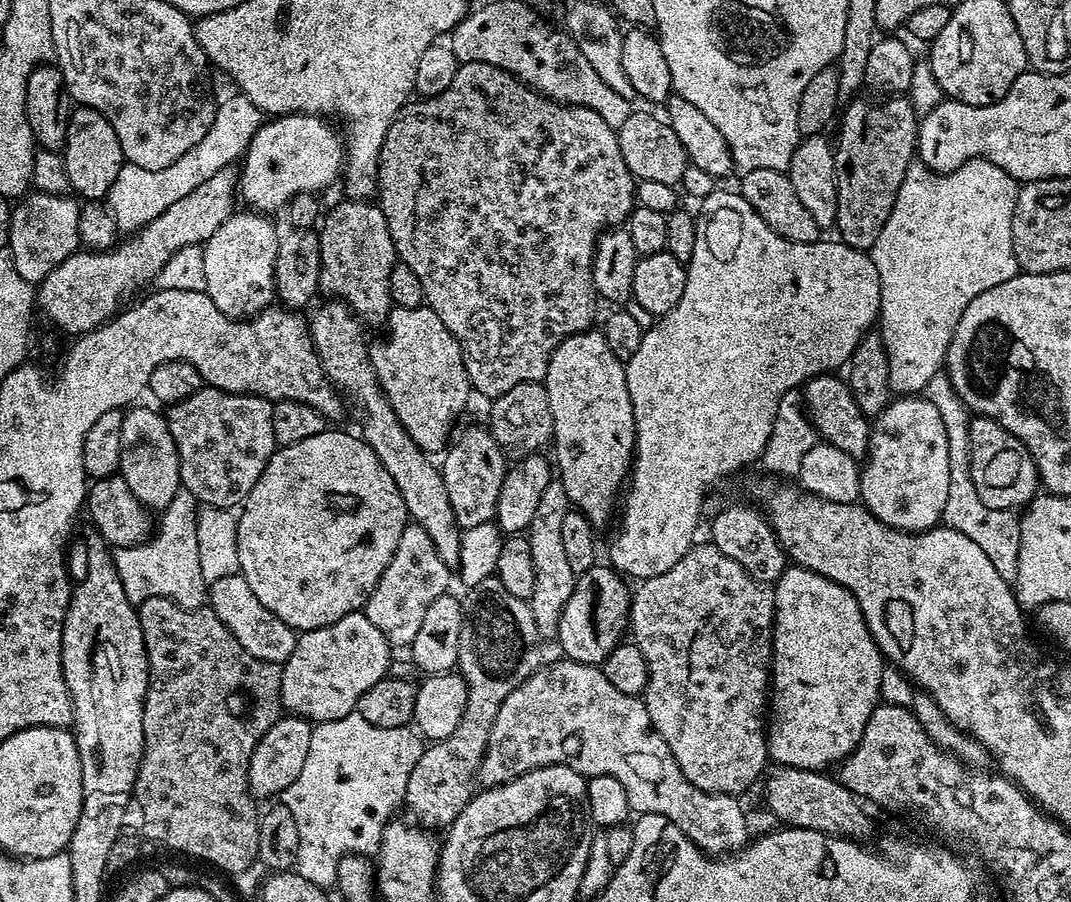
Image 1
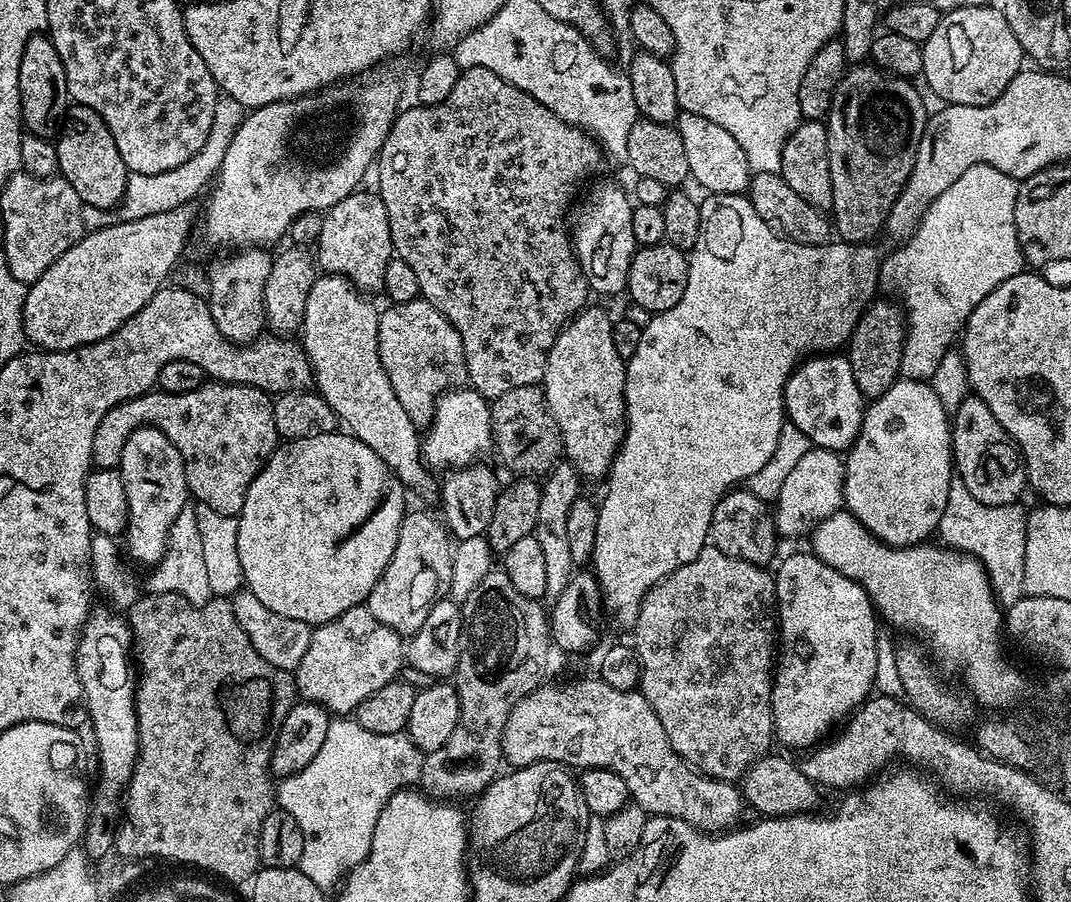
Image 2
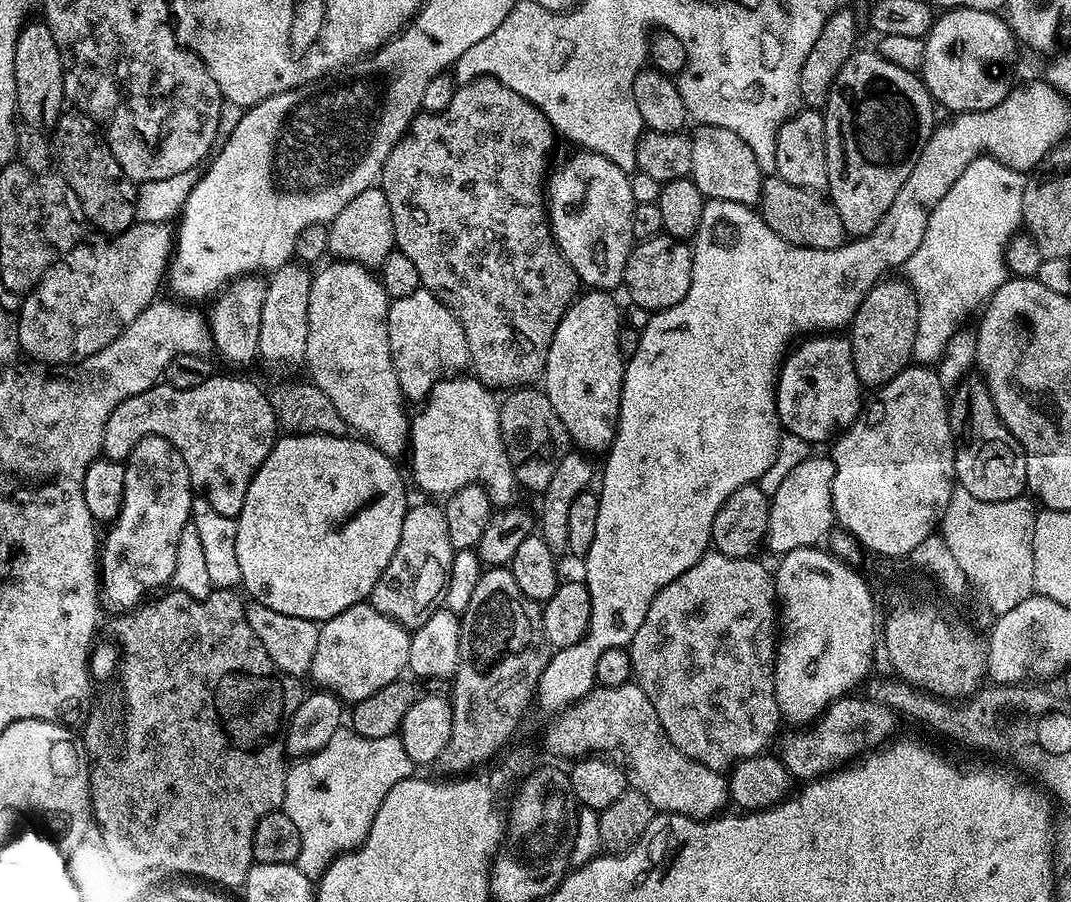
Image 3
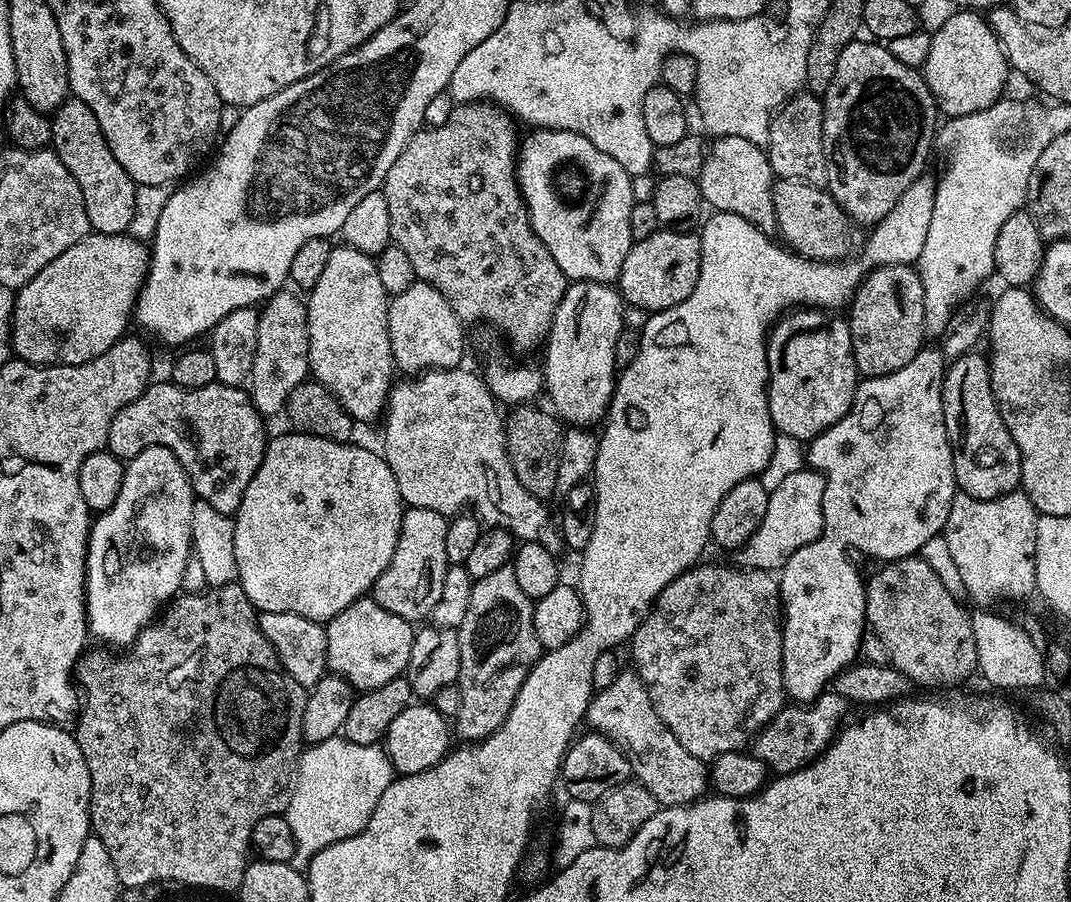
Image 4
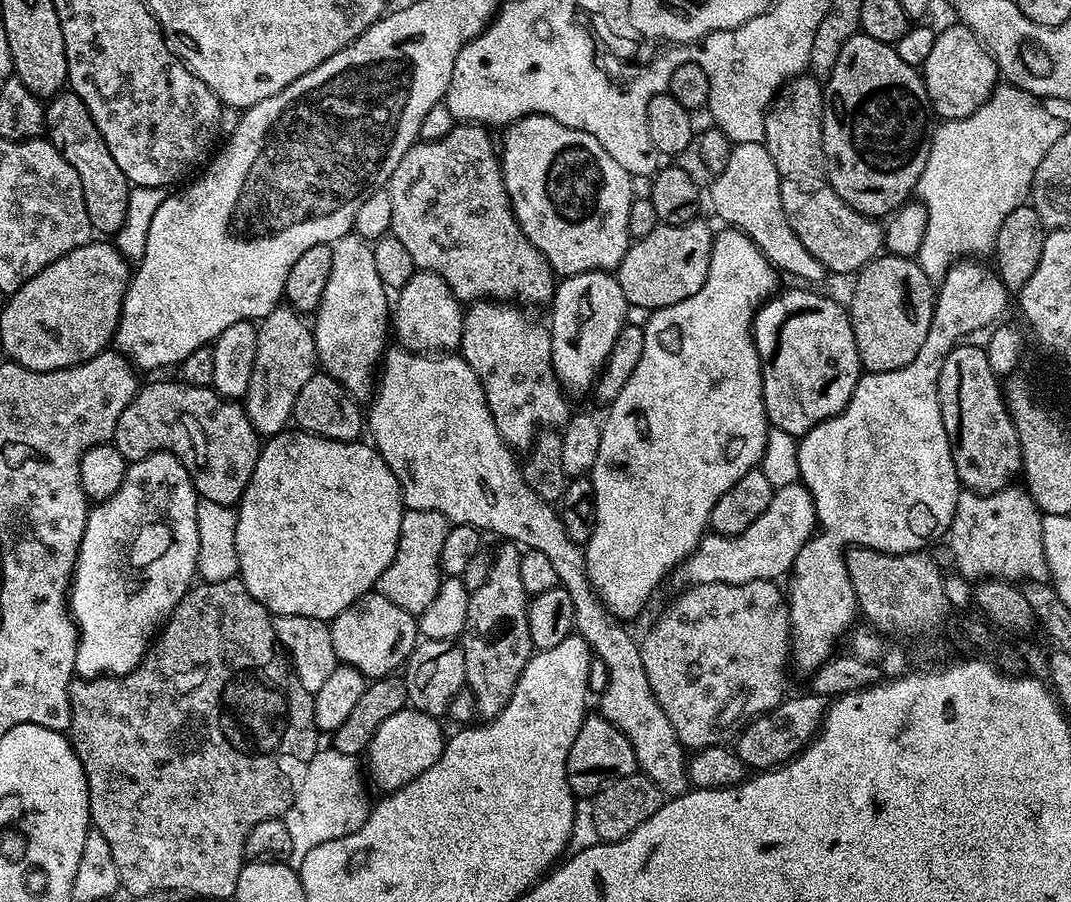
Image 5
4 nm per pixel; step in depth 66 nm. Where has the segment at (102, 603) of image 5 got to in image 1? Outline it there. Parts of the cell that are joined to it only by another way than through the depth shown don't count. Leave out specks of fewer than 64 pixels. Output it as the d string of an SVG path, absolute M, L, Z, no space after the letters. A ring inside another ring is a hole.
M132 406L123 413L124 421L120 427L120 467L119 475L124 477L126 486L143 502L145 508L149 510L163 510L166 508L175 494L182 487L182 473L180 471L180 455L176 449L174 438L168 429L167 419L163 415L152 416L148 408L141 406Z

